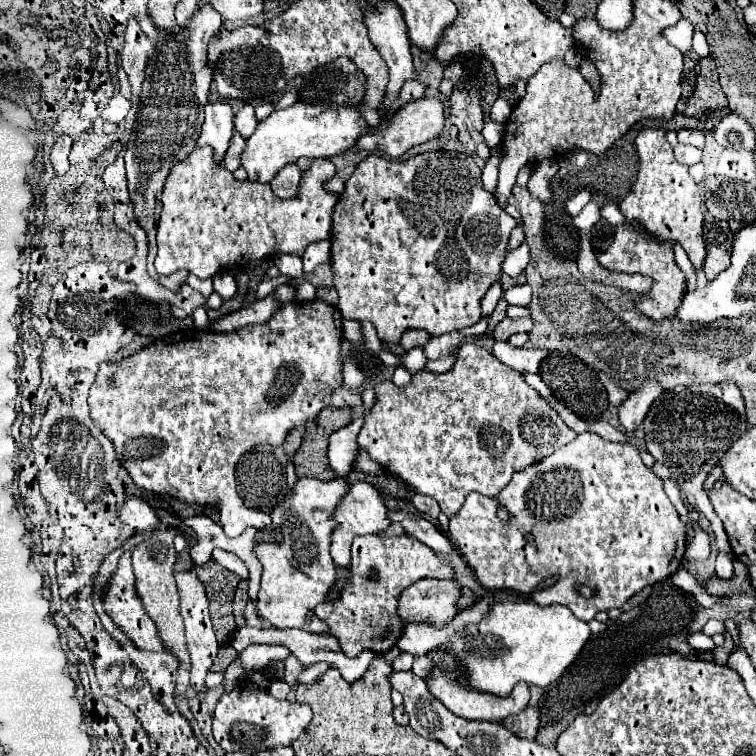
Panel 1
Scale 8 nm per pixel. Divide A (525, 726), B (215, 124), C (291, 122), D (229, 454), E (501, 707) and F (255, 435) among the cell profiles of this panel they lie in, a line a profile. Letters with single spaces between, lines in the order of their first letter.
A
B
C
D F
E

